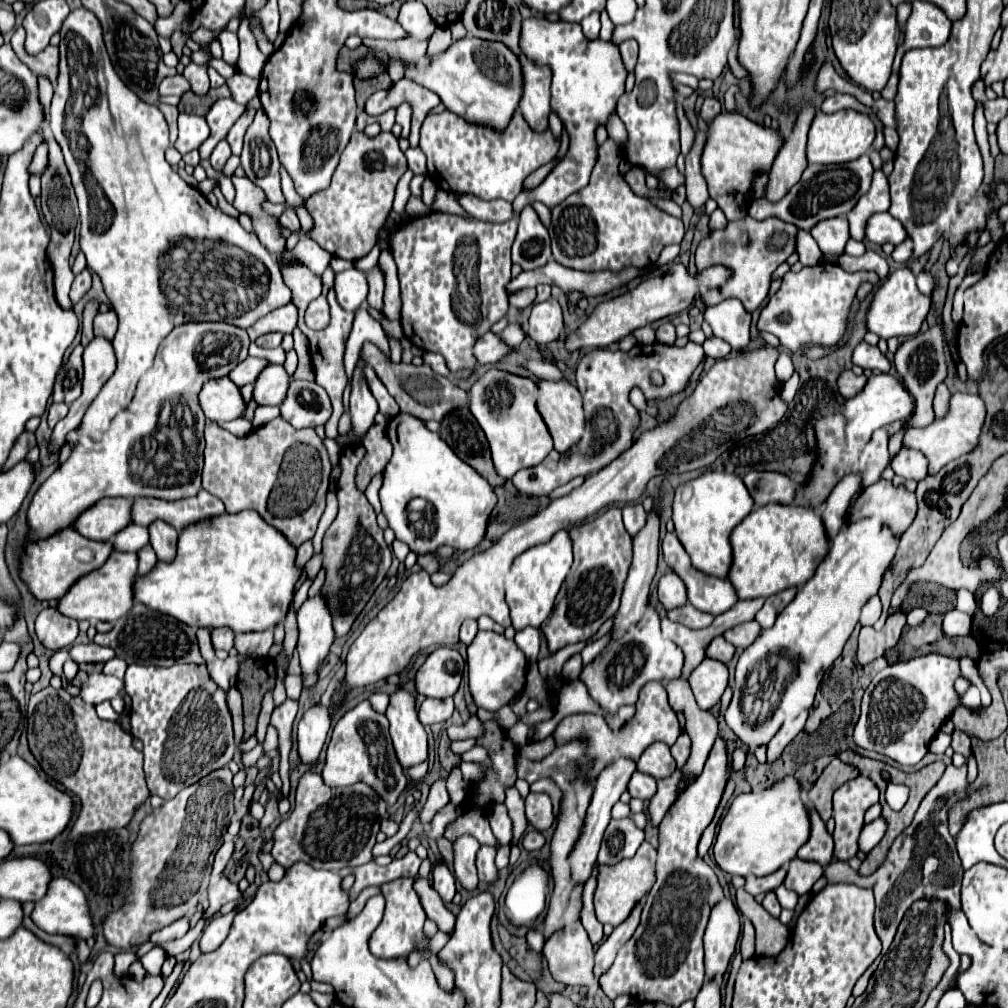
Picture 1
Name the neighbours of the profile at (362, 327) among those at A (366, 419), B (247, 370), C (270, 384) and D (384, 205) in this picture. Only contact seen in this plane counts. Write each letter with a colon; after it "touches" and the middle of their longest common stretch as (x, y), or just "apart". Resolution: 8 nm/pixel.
A: touches (351, 383)
B: apart
C: apart
D: apart

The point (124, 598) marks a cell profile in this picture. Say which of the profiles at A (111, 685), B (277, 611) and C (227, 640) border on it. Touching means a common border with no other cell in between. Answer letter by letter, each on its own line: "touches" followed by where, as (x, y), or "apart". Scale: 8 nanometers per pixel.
A: apart
B: touches (134, 587)
C: apart

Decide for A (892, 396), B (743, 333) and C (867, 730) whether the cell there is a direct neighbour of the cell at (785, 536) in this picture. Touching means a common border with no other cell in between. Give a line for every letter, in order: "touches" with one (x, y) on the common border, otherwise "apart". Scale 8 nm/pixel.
A: touches (809, 505)
B: apart
C: apart

